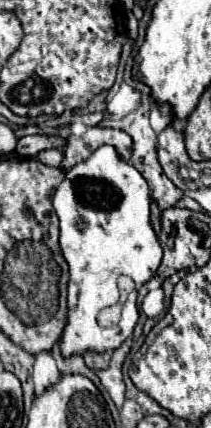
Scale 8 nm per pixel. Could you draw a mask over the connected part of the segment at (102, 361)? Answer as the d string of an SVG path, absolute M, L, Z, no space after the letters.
M87 351L85 355L85 363L93 369L93 371L99 371L99 369L105 369L109 365L109 359L111 359L111 353L105 351L105 353L95 353L95 351Z

